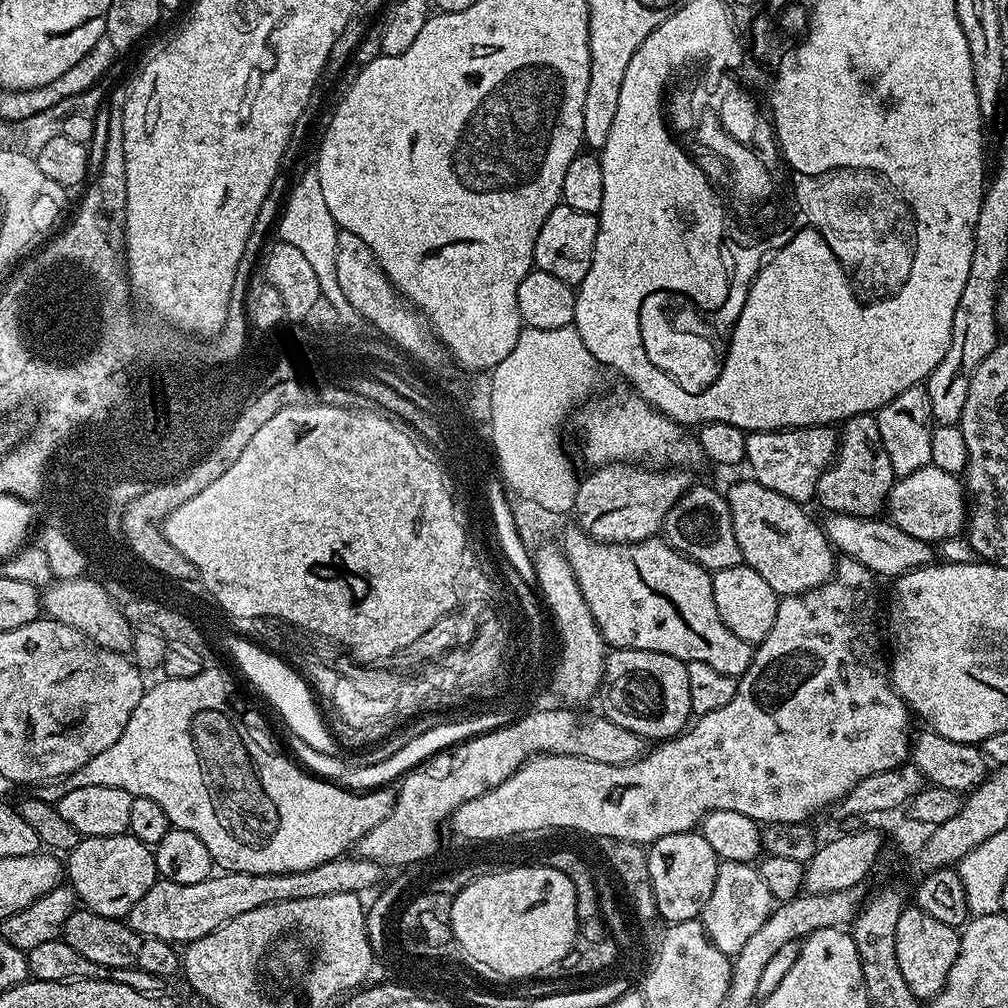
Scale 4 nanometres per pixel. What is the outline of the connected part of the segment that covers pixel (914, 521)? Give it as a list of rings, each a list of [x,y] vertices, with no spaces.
[[[932,463],[914,474],[901,476],[888,491],[887,515],[906,534],[919,540],[941,542],[959,537],[965,531],[970,515],[970,500],[959,475],[946,473]]]

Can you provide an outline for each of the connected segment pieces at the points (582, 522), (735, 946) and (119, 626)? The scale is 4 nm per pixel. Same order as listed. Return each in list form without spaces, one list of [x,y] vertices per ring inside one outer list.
[[[632,462],[604,464],[589,471],[588,477],[580,480],[576,491],[575,523],[594,540],[606,544],[636,544],[639,540],[651,540],[663,529],[664,516],[687,494],[689,473],[684,470],[657,470],[651,466],[637,466]]]
[[[721,860],[718,866],[718,878],[714,878],[714,891],[710,893],[710,898],[701,910],[698,919],[704,925],[704,932],[712,944],[722,954],[733,958],[742,950],[742,946],[745,946],[746,942],[761,929],[762,924],[770,918],[773,909],[774,901],[770,889],[766,887],[766,882],[762,882],[759,871],[752,864]]]
[[[90,576],[56,580],[43,589],[41,607],[49,619],[73,626],[86,634],[100,648],[121,654],[131,653],[134,626],[112,599],[103,583]]]

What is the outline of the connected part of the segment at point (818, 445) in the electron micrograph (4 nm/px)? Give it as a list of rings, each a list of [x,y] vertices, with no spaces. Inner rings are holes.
[[[817,426],[814,428],[786,428],[783,432],[750,432],[746,435],[746,468],[749,468],[751,479],[762,486],[770,486],[770,490],[778,490],[778,494],[786,494],[794,502],[807,505],[816,495],[818,478],[836,459],[838,447],[838,432],[832,426]]]

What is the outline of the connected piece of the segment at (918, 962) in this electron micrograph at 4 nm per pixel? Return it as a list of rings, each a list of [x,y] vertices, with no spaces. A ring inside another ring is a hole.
[[[906,906],[898,918],[898,966],[902,969],[902,978],[906,978],[906,986],[922,1002],[931,1002],[944,989],[950,968],[960,953],[960,932],[946,926],[946,922],[938,922],[938,918],[930,918],[930,914],[921,908]]]

